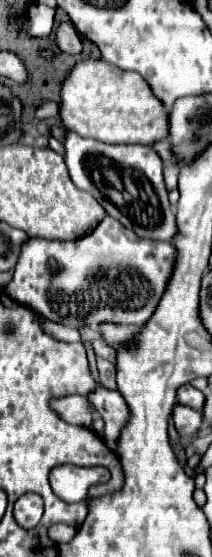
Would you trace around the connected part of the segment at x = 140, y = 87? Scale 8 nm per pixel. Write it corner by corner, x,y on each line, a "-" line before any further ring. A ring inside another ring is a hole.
80,60
62,82
60,120
66,130
108,144
154,144
168,136
168,112
156,100
146,80
104,60

